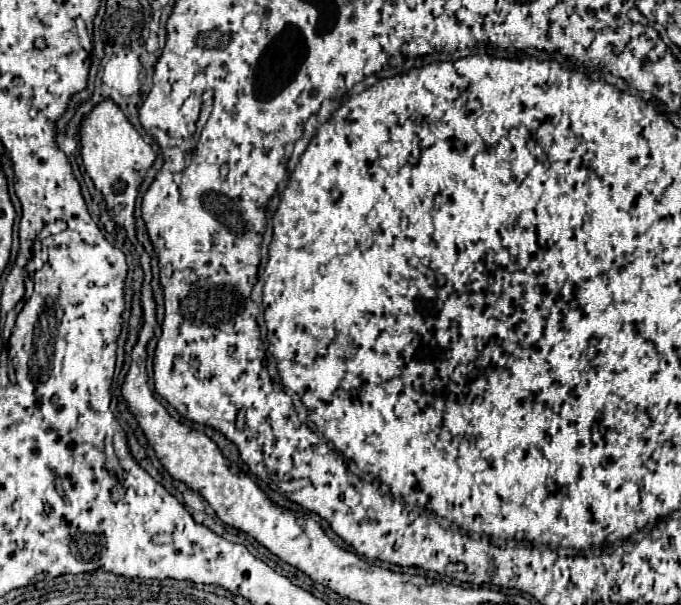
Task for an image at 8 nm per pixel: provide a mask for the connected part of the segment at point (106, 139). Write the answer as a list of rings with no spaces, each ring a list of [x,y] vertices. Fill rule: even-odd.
[[[111,100],[97,104],[81,124],[81,156],[87,174],[95,182],[95,188],[101,190],[111,218],[121,224],[131,242],[135,240],[135,200],[139,196],[139,186],[153,166],[157,154],[153,148],[139,136],[127,116]]]

